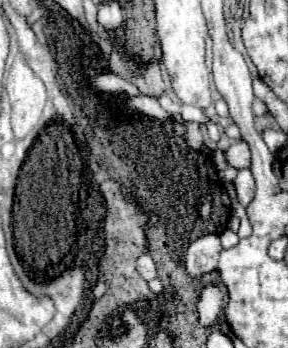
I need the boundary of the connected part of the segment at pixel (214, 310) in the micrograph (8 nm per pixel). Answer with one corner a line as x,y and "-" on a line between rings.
215,286
203,288
197,310
199,310
199,320
203,326
215,324
217,316
221,314
221,292

